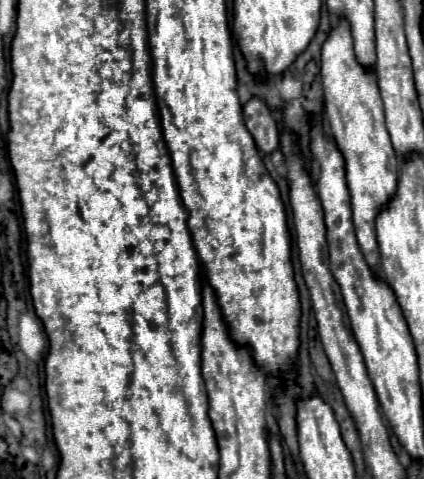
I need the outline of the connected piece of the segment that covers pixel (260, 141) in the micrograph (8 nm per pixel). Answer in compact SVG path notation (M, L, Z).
M252 97L246 105L244 105L244 121L248 131L254 137L256 147L262 153L272 153L274 149L280 147L280 131L278 131L278 123L272 117L272 111L268 109L268 105L258 99Z

